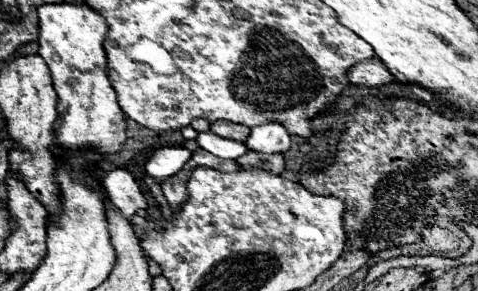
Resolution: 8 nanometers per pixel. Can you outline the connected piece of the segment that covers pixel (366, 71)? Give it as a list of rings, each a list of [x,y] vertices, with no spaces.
[[[369,58],[369,60],[363,60],[361,64],[355,64],[353,68],[349,68],[347,76],[349,76],[349,84],[365,86],[365,88],[379,88],[379,86],[389,84],[393,80],[393,76],[385,68],[385,64],[381,60],[375,60],[375,58]]]

